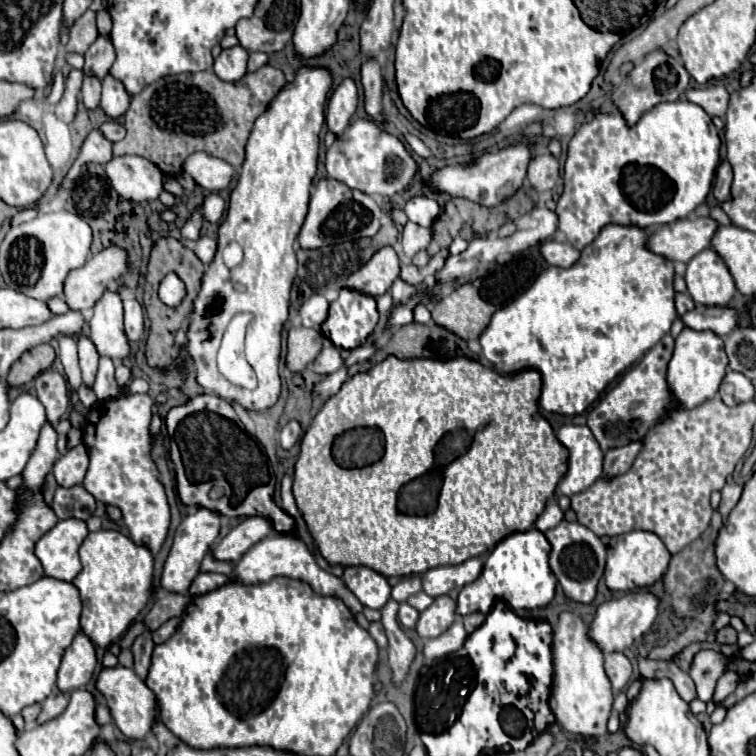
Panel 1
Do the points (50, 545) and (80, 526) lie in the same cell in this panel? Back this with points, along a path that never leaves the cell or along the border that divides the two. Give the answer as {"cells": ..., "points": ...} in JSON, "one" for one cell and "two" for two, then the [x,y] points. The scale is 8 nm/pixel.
{"cells":"one","points":[[66,539]]}

